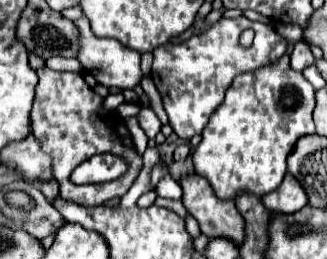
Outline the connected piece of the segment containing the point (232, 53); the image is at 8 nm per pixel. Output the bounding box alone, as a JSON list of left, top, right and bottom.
[151,17,289,141]

